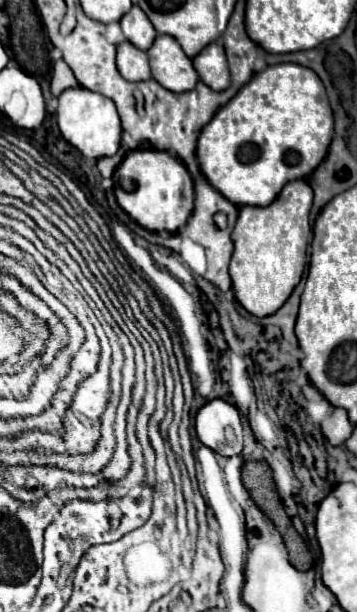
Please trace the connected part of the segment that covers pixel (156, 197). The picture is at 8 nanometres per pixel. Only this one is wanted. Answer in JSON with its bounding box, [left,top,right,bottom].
[114,149,194,231]

